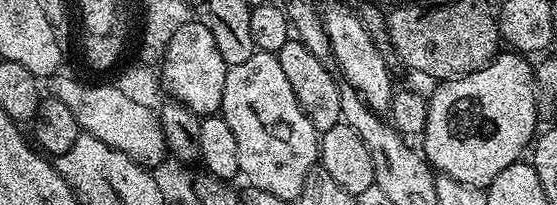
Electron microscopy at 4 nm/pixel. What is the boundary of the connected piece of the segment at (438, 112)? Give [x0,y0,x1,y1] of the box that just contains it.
[421,50,541,189]

